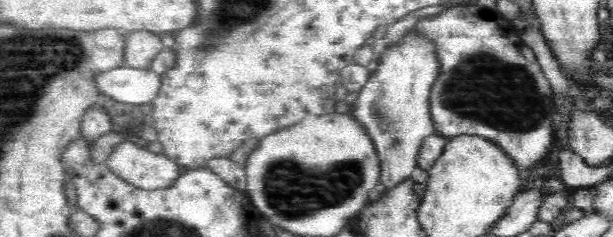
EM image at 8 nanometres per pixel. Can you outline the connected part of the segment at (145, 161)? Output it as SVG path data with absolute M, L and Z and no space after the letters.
M123 143L115 147L105 161L116 177L143 191L171 189L182 175L182 170L163 154L152 153L135 143Z

